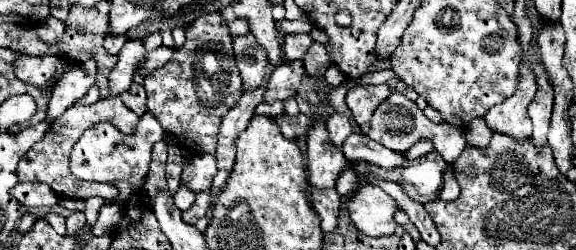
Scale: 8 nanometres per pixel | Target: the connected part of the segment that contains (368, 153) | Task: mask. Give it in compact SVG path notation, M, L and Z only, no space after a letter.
M355 132L351 136L347 136L347 140L343 142L343 154L351 162L363 160L363 162L369 162L369 164L375 164L381 168L397 168L397 166L403 166L403 162L405 162L403 154L383 148L381 144L375 144L367 136L355 134Z

